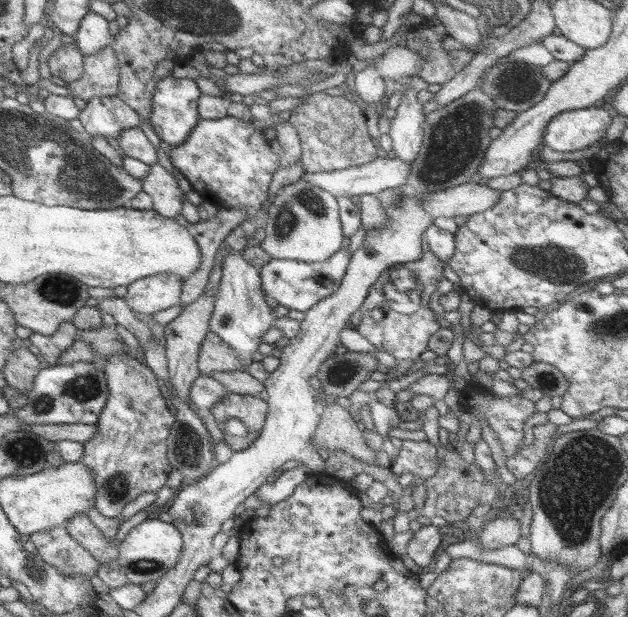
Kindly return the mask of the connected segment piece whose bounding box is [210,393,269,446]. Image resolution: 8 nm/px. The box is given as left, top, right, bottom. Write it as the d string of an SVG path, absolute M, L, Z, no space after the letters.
M226 393L226 396L212 406L210 412L218 428L224 432L228 420L240 420L248 428L244 446L250 445L263 427L269 406L260 397Z

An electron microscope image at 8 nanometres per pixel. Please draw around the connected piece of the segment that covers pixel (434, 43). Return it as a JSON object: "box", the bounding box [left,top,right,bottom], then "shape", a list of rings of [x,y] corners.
{"box":[406,26,473,84],"shape":[[[417,26],[408,33],[406,48],[422,55],[424,64],[415,76],[430,84],[441,84],[452,80],[454,76],[472,61],[473,52],[456,50],[448,52],[442,48],[447,34],[436,34],[432,28]]]}

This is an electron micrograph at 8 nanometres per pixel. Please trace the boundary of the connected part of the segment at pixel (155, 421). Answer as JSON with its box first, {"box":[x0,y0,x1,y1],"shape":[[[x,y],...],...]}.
{"box":[81,352,175,519],"shape":[[[121,352],[107,360],[103,373],[107,378],[109,395],[106,406],[102,409],[99,420],[96,422],[99,432],[95,438],[83,445],[81,460],[94,475],[94,483],[96,483],[94,507],[102,516],[112,519],[118,517],[120,511],[140,495],[157,493],[162,486],[165,486],[172,469],[167,457],[167,439],[170,437],[175,417],[170,413],[160,393],[155,374],[146,365],[142,365],[128,354]]]}

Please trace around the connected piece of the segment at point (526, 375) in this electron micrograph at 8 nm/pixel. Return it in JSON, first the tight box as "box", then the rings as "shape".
{"box":[521,361,567,396],"shape":[[[533,361],[521,369],[521,378],[532,389],[542,390],[546,396],[562,396],[567,389],[567,378],[554,366]]]}

